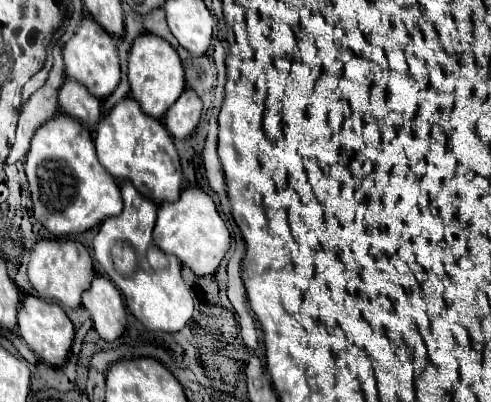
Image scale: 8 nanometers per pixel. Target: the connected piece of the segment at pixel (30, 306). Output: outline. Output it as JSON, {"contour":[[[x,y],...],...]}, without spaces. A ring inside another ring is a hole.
{"contour":[[[28,295],[24,297],[18,311],[18,335],[28,343],[28,347],[42,363],[50,367],[62,367],[74,341],[74,325],[58,303],[48,303]]]}

